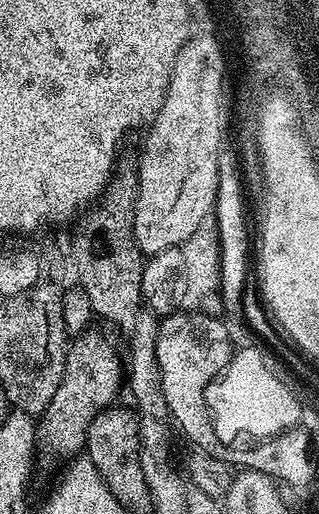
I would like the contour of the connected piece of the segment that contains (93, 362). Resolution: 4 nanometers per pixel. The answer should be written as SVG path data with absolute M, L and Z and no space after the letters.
M88 330L70 341L63 363L63 377L57 386L57 394L37 420L37 448L47 456L75 458L84 451L87 427L98 412L116 403L119 383L125 380L125 368L119 365L115 348L99 332Z

